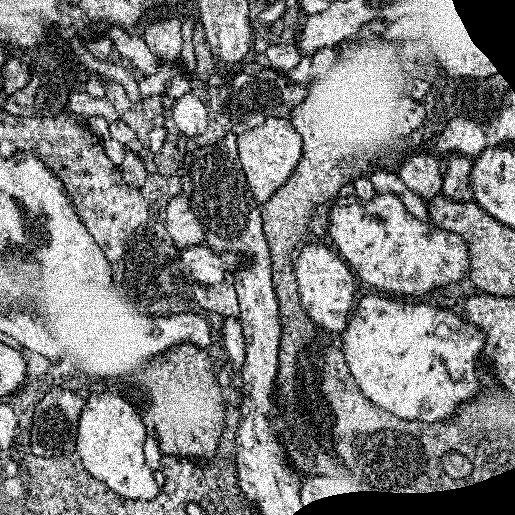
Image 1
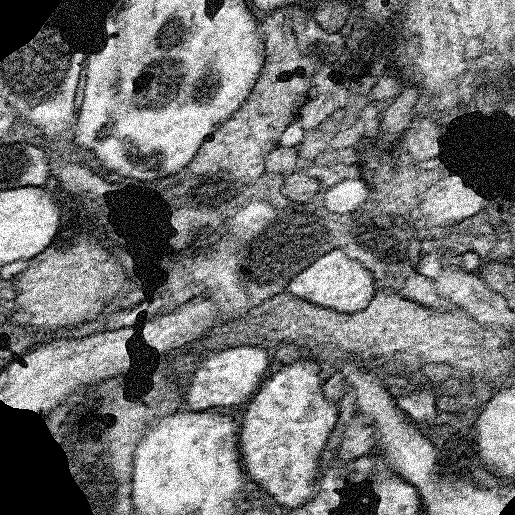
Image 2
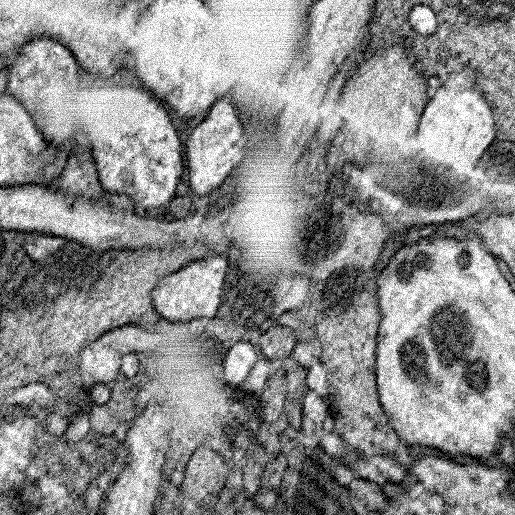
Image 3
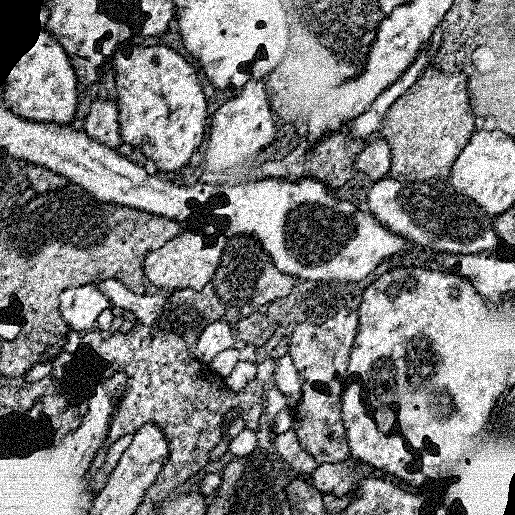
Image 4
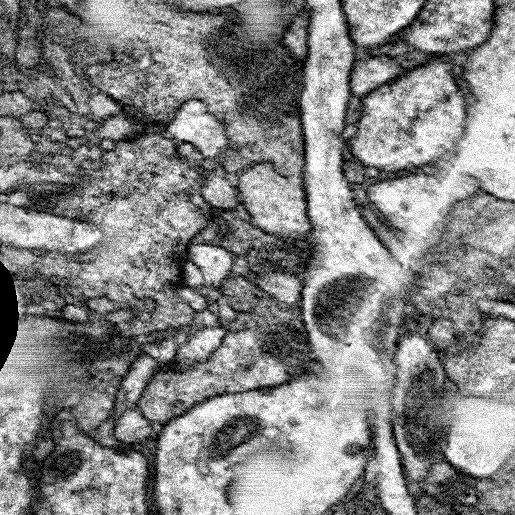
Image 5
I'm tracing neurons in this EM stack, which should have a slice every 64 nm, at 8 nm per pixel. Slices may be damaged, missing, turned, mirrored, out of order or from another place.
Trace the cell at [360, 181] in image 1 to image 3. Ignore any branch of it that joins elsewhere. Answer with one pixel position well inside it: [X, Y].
[120, 201]

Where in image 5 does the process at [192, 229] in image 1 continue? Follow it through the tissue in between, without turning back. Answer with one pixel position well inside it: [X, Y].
[288, 288]

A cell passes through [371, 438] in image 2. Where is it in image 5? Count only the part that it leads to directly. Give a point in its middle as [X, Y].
[369, 75]

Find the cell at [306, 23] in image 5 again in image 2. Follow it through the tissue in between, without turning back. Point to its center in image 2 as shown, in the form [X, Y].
[420, 408]

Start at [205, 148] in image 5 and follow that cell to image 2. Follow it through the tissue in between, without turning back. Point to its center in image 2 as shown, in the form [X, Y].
[467, 290]

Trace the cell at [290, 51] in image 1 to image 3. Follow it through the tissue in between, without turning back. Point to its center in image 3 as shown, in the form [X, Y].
[130, 365]

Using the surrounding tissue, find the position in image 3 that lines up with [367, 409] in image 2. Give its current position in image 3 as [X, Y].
[85, 214]

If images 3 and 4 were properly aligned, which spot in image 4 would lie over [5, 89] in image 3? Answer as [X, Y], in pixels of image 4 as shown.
[47, 22]

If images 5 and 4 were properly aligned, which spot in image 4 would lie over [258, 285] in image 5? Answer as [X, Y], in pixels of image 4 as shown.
[256, 307]

